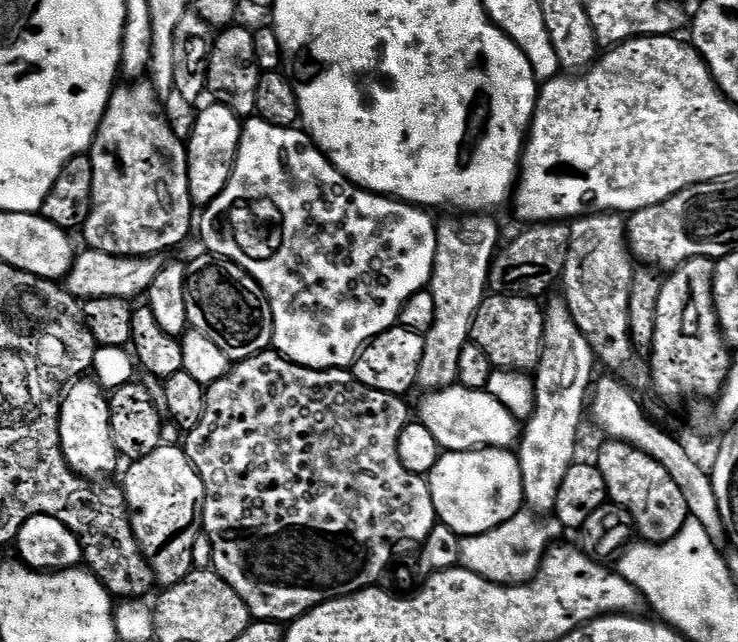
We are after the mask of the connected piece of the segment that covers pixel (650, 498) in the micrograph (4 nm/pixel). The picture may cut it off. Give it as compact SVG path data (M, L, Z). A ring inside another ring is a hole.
M608 442L600 452L598 467L604 476L607 495L612 495L624 510L633 508L636 512L656 514L660 524L668 524L684 507L688 500L682 489L676 485L677 477L673 469L663 459L636 448L632 444ZM673 474L673 477L672 477Z

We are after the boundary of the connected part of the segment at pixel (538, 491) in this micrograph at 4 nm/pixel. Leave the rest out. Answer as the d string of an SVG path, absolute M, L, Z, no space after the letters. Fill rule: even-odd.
M576 321L572 324L576 330L576 344L570 348L570 352L560 354L560 352L552 352L548 348L548 331L543 330L543 350L540 352L540 361L534 372L534 409L530 414L528 428L527 424L518 448L518 465L522 480L522 500L526 502L525 507L535 513L543 514L552 509L556 510L559 505L560 488L562 479L566 478L567 471L573 464L573 452L578 438L578 428L582 422L583 416L586 416L586 410L582 408L582 398L584 392L591 387L589 378L592 374L594 366L593 361L596 355L588 342L587 337L581 331Z

